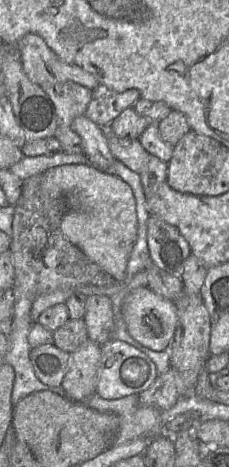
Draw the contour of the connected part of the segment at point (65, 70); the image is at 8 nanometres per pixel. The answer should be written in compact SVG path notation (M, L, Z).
M26 34L16 44L16 47L25 74L39 86L56 80L72 81L93 91L99 84L99 81L91 73L61 60L48 47L45 40L37 34Z

